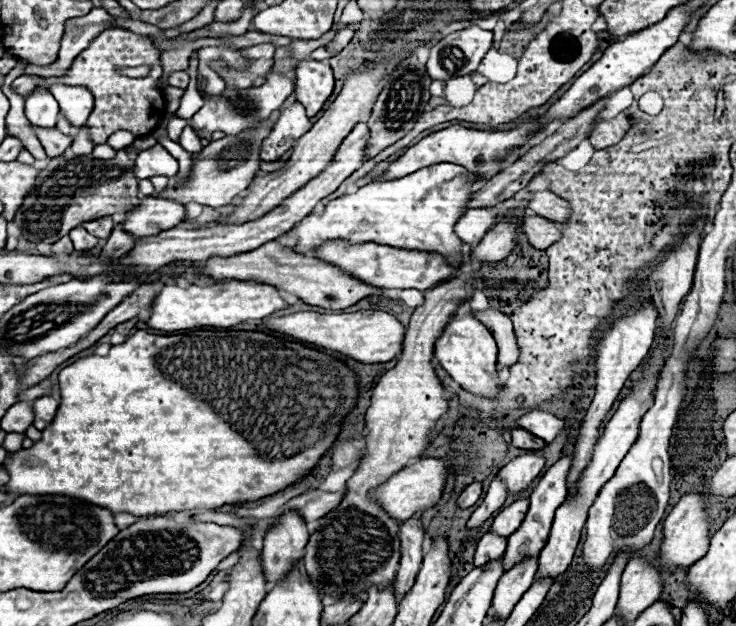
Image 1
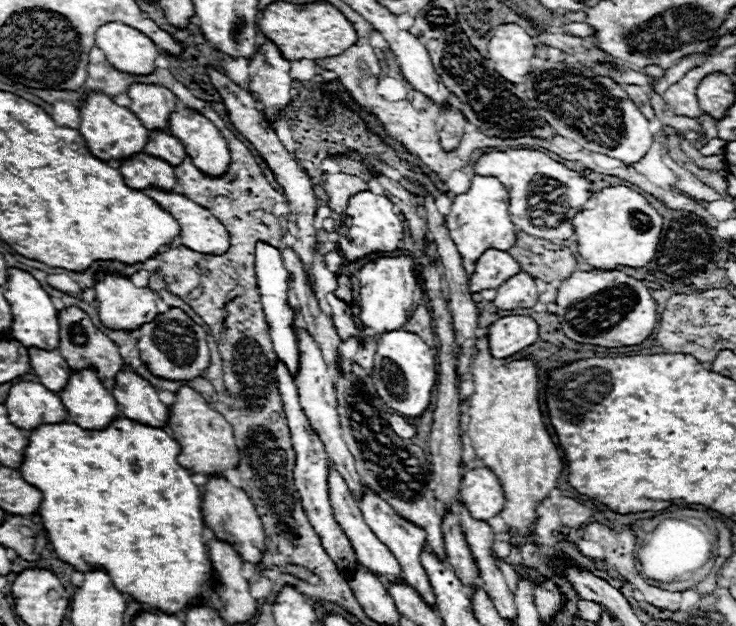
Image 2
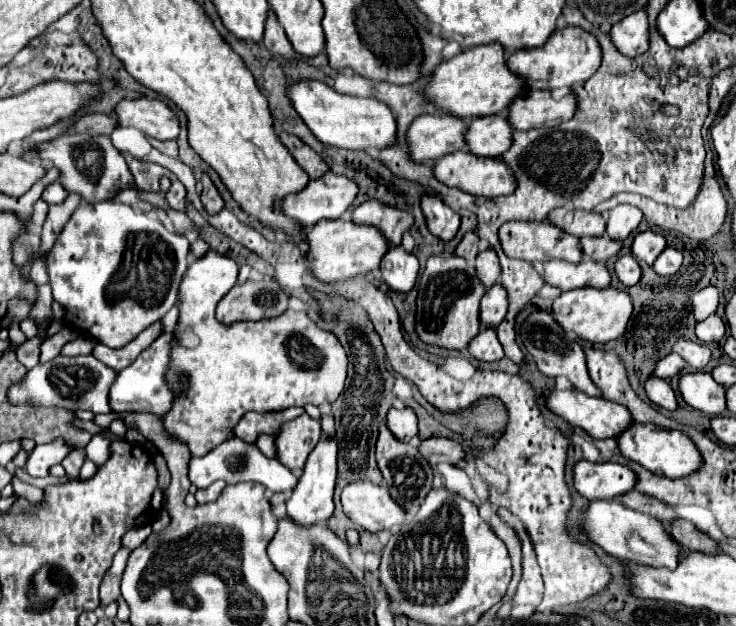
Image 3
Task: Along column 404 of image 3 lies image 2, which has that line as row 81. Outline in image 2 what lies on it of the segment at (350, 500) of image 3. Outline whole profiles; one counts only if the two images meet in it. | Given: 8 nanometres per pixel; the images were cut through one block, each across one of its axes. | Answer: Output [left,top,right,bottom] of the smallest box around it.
[488,24,534,82]

